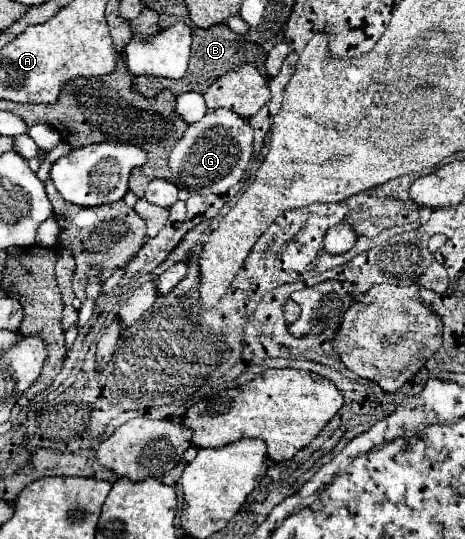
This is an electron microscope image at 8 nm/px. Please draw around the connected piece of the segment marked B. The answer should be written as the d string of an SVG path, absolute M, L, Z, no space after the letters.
M227 24L221 26L211 26L209 30L191 26L193 32L193 46L191 46L191 60L189 60L189 68L187 74L179 80L163 80L163 78L145 78L137 76L133 81L133 88L142 96L147 98L155 97L163 88L171 90L175 96L185 94L185 92L205 92L207 86L211 86L223 72L231 70L233 66L241 64L241 62L253 62L259 66L261 74L265 74L265 60L267 60L267 52L253 44L253 42L245 42L245 38L237 36Z

